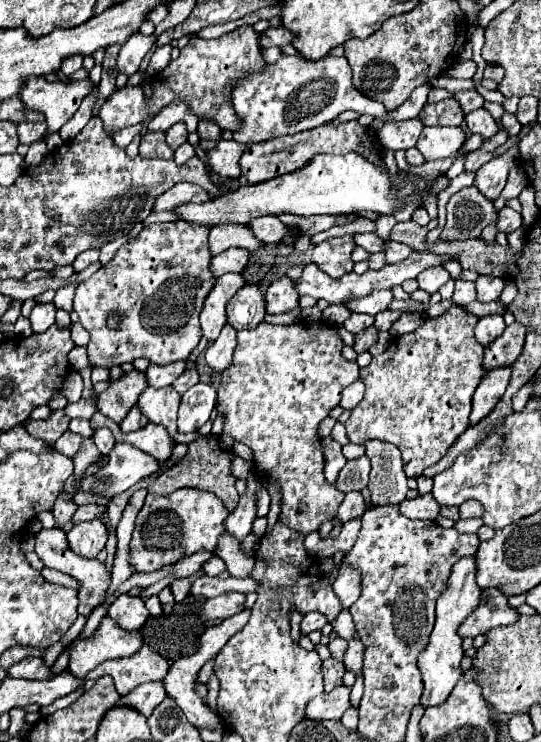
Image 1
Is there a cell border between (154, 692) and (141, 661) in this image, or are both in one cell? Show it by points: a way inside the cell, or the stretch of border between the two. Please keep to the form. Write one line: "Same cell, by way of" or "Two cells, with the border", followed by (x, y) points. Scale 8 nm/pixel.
Two cells, with the border (121, 697), (133, 692), (134, 688), (137, 688), (140, 684), (163, 679)

